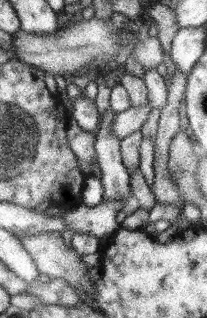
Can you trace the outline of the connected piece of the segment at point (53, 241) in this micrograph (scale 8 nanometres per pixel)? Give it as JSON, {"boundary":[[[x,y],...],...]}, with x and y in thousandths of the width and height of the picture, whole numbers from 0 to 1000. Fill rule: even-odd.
{"boundary":[[[213,733],[174,742],[97,745],[174,827],[193,868],[213,877],[309,877],[362,912],[406,915],[415,937],[454,921],[454,893],[425,871],[425,840],[396,808],[329,777],[275,736]]]}

